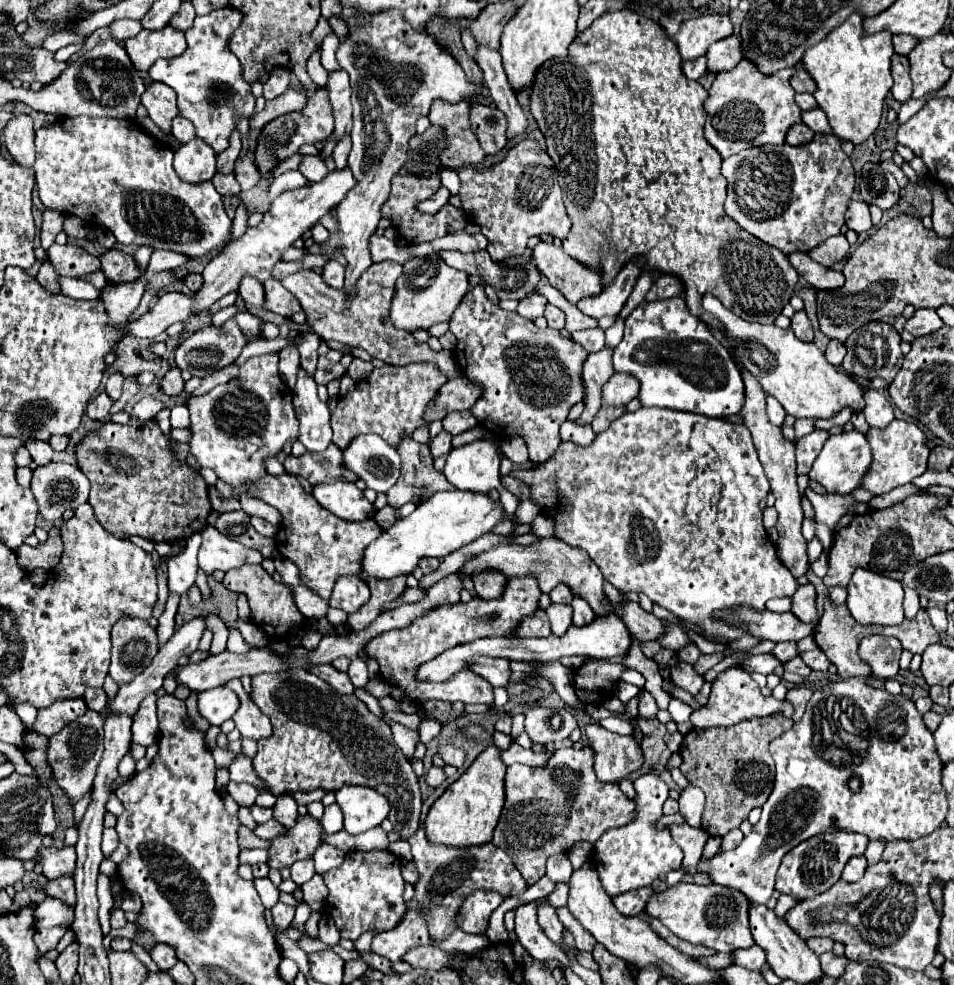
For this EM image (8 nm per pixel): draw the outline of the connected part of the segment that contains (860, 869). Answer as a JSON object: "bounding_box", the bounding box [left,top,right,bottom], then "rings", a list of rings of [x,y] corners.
{"bounding_box":[842,856,866,882],"rings":[[[856,856],[856,858],[850,858],[848,860],[848,866],[844,868],[842,872],[842,880],[846,882],[856,882],[860,876],[864,876],[864,870],[866,870],[866,858],[864,856]]]}

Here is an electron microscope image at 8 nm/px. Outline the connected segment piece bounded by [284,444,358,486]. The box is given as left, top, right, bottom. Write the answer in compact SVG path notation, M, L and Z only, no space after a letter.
M330 444L324 452L304 452L302 456L288 456L284 460L284 470L286 474L292 476L302 476L306 478L312 486L316 484L332 484L332 482L356 482L358 474L348 470L344 466L344 456L342 450L334 444Z

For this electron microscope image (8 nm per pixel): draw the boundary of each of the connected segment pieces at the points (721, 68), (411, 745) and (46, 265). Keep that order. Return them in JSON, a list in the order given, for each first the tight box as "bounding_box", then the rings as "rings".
[{"bounding_box":[708,36,742,74],"rings":[[[730,36],[720,42],[714,42],[708,52],[708,74],[720,74],[732,70],[740,60],[742,60],[742,50],[740,50],[740,38]]]},{"bounding_box":[392,724,420,760],"rings":[[[392,724],[392,734],[394,734],[394,742],[396,746],[402,750],[402,754],[410,760],[414,750],[416,750],[416,744],[420,742],[420,736],[416,730],[410,730],[402,724]]]},{"bounding_box":[36,258,60,292],"rings":[[[46,258],[36,274],[36,280],[46,288],[46,290],[52,290],[52,292],[60,292],[60,282],[58,282],[60,274],[56,274],[56,270],[52,268],[50,260]]]}]

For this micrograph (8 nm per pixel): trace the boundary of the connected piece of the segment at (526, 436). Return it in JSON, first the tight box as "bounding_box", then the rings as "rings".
{"bounding_box":[450,286,588,464],"rings":[[[482,286],[470,290],[460,306],[450,318],[450,332],[458,338],[456,360],[464,376],[484,386],[482,396],[472,406],[472,414],[482,428],[492,432],[496,438],[520,436],[526,446],[530,460],[536,464],[546,462],[560,444],[558,428],[566,420],[570,408],[578,404],[584,396],[582,388],[582,364],[588,358],[588,352],[570,338],[560,336],[558,330],[546,328],[540,330],[532,320],[522,318],[518,312],[506,312],[498,304],[492,304]]]}

